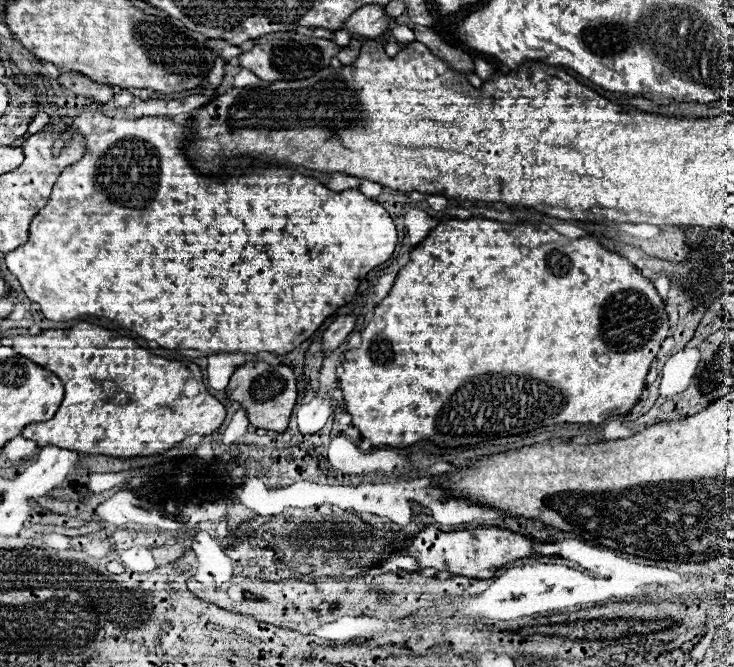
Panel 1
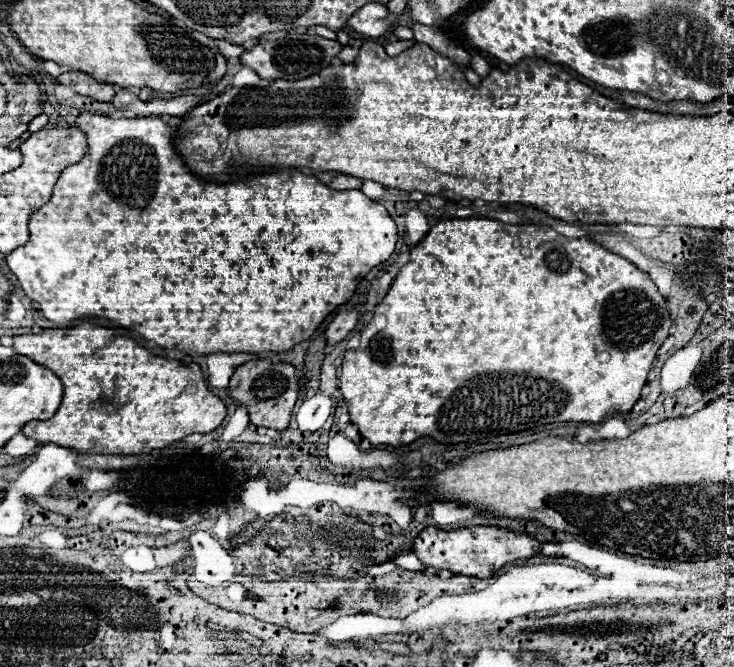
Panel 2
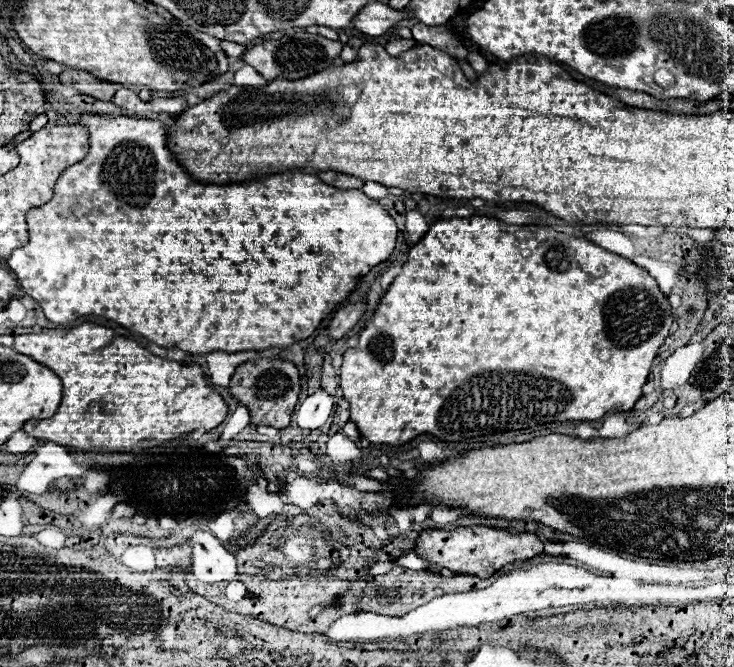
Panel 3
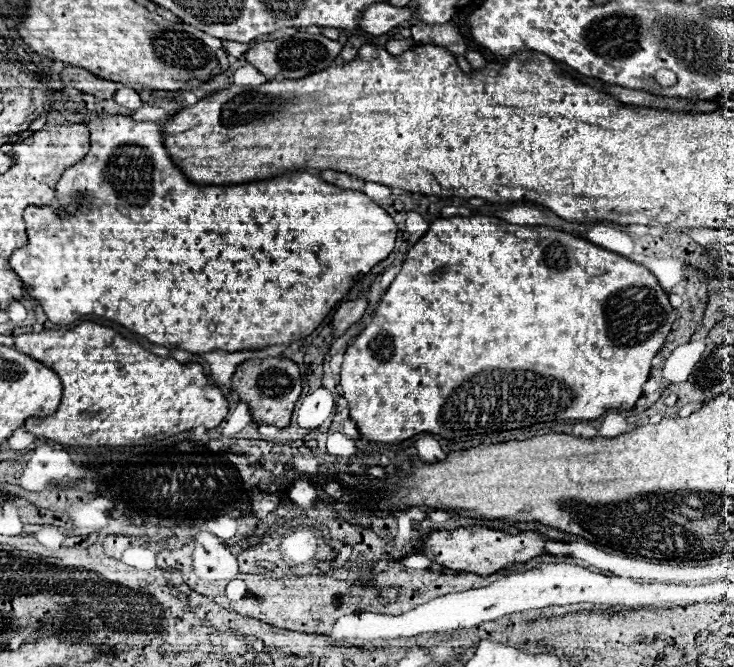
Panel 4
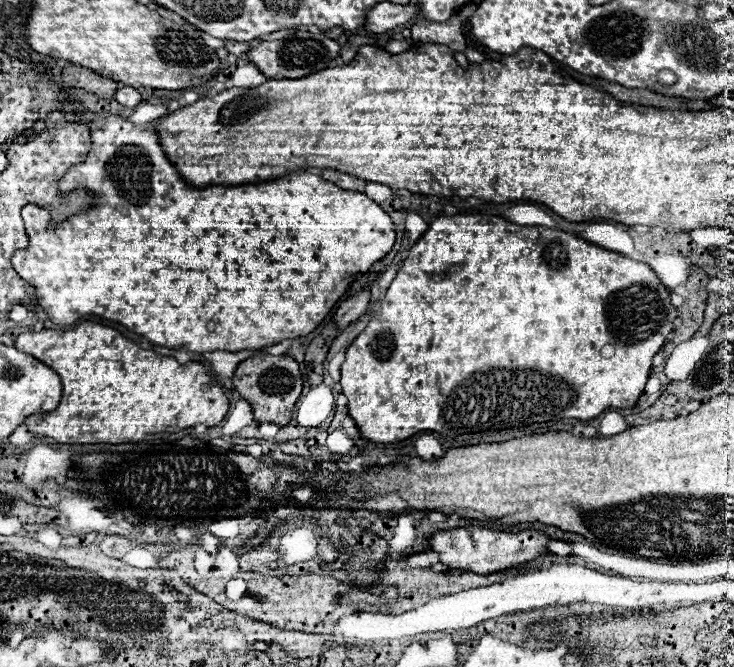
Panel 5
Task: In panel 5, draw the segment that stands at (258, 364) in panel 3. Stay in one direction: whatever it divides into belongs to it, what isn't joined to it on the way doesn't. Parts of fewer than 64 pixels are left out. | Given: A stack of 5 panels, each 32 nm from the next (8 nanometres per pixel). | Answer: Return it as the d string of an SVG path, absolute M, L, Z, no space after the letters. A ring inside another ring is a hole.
M266 354L266 356L254 356L254 358L244 360L236 368L232 384L240 392L240 396L250 402L250 406L254 410L254 418L260 424L272 422L278 426L286 426L292 420L292 412L294 412L294 406L300 398L304 380L302 380L300 366L294 358Z

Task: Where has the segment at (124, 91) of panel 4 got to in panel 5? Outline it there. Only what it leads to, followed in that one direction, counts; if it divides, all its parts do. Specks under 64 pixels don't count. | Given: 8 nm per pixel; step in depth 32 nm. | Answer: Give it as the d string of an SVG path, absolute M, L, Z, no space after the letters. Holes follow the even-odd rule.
M124 86L124 88L120 88L120 90L116 92L114 98L116 98L122 106L126 106L126 108L134 108L134 106L138 106L138 104L142 102L142 96L140 96L138 90L132 88L132 86Z

